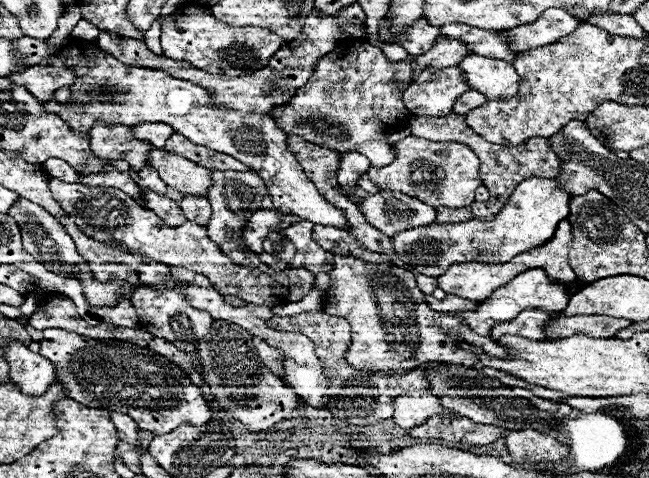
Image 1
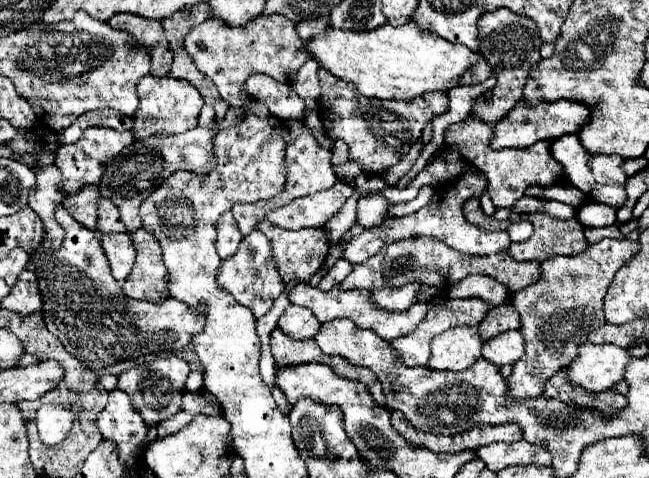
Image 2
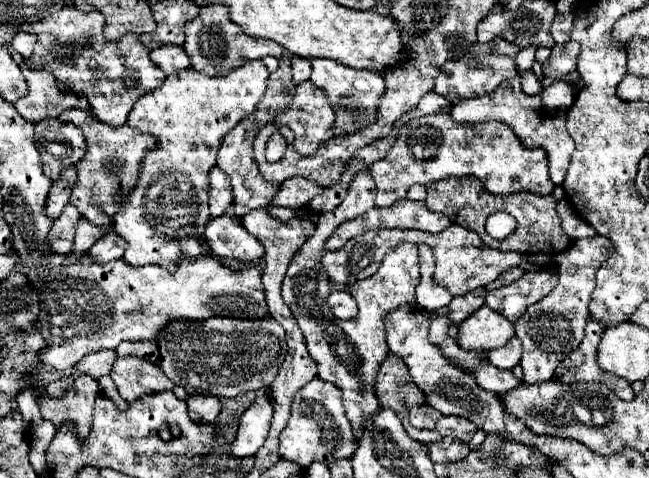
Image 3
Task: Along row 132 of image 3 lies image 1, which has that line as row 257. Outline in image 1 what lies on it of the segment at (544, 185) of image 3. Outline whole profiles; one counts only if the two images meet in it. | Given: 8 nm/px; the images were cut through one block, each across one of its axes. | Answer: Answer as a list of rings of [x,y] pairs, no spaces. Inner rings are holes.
[[[530,178],[516,186],[502,212],[490,220],[468,220],[460,224],[428,224],[392,236],[396,254],[424,276],[442,276],[452,264],[464,262],[510,262],[516,254],[548,242],[560,220],[568,216],[570,196],[562,192],[554,178]]]

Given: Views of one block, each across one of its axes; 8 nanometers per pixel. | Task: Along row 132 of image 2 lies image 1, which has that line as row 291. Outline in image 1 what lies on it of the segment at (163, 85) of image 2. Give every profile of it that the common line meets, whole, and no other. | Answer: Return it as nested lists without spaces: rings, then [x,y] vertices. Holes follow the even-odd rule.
[[[136,288],[132,292],[132,304],[138,314],[142,328],[156,338],[164,338],[172,342],[176,348],[184,352],[196,352],[196,342],[204,338],[212,328],[212,316],[204,310],[196,310],[188,304],[188,300],[178,290],[152,290],[152,288]]]

